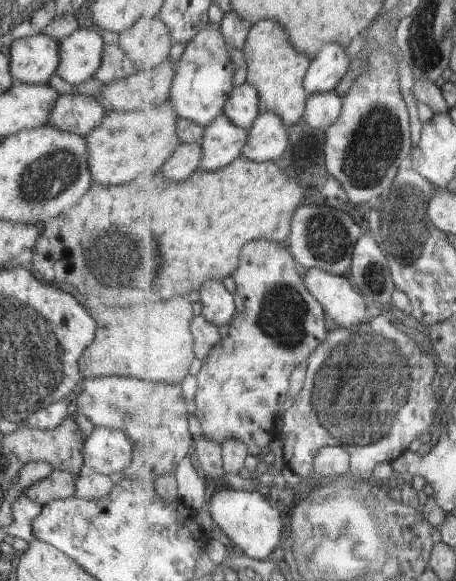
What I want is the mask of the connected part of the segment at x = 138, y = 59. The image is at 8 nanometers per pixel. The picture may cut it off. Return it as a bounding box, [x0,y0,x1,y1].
[116,17,175,72]

